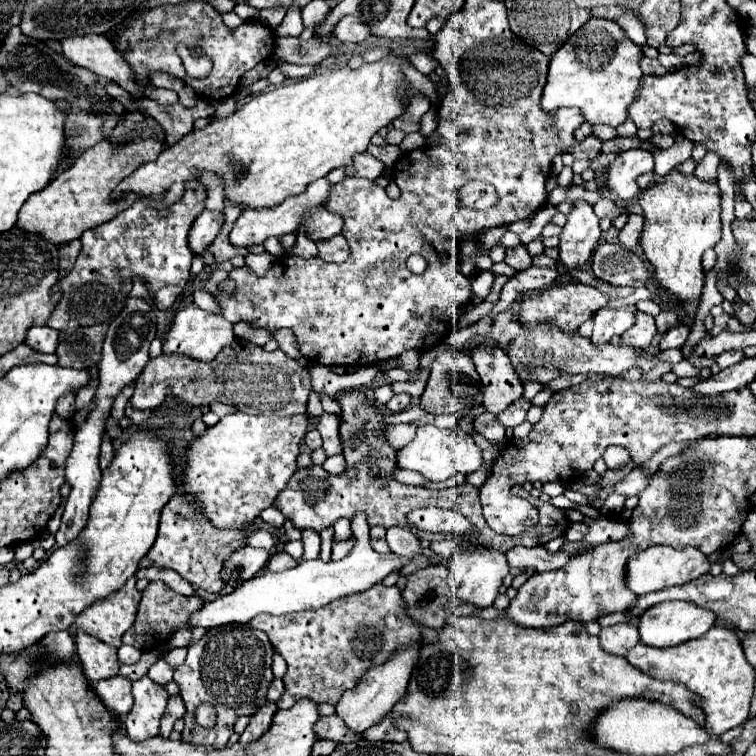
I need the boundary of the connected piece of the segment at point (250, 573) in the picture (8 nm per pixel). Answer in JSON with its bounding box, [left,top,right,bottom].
[222,545,270,589]

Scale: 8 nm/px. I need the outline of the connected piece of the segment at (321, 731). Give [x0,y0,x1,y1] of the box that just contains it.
[316,715,362,743]

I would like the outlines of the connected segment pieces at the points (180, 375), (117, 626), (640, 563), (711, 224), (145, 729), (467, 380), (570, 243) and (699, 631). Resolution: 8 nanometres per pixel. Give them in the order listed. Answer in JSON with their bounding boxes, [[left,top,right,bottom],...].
[[130,339,312,417],[76,577,140,645],[626,545,710,595],[638,169,722,315],[124,677,170,741],[420,347,482,415],[560,201,600,273],[640,601,716,649]]

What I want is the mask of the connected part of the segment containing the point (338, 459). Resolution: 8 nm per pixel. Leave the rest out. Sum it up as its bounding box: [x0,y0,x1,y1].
[322,455,346,475]

